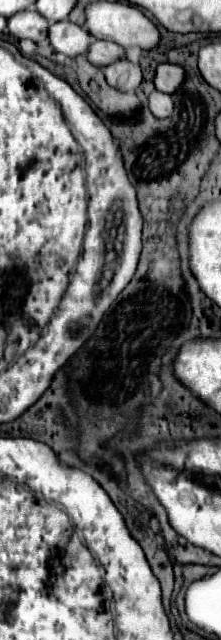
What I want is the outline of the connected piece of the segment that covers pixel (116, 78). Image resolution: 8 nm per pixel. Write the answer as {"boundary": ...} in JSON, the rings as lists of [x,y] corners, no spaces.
{"boundary":[[[121,56],[113,64],[103,68],[105,78],[109,86],[121,90],[121,92],[133,92],[141,84],[141,68],[137,62]]]}

